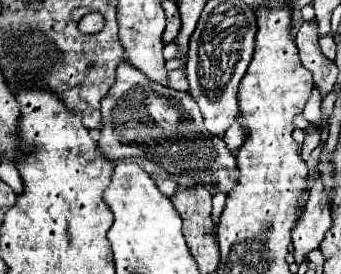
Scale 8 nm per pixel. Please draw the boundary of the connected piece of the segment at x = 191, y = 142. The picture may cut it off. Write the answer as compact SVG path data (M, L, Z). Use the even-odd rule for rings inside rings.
M120 63L116 83L106 99L102 99L102 137L98 141L106 159L144 157L158 163L170 177L190 175L202 183L212 195L230 193L238 181L236 159L220 137L212 137L204 129L198 105L188 93L172 91L144 77L130 63Z

